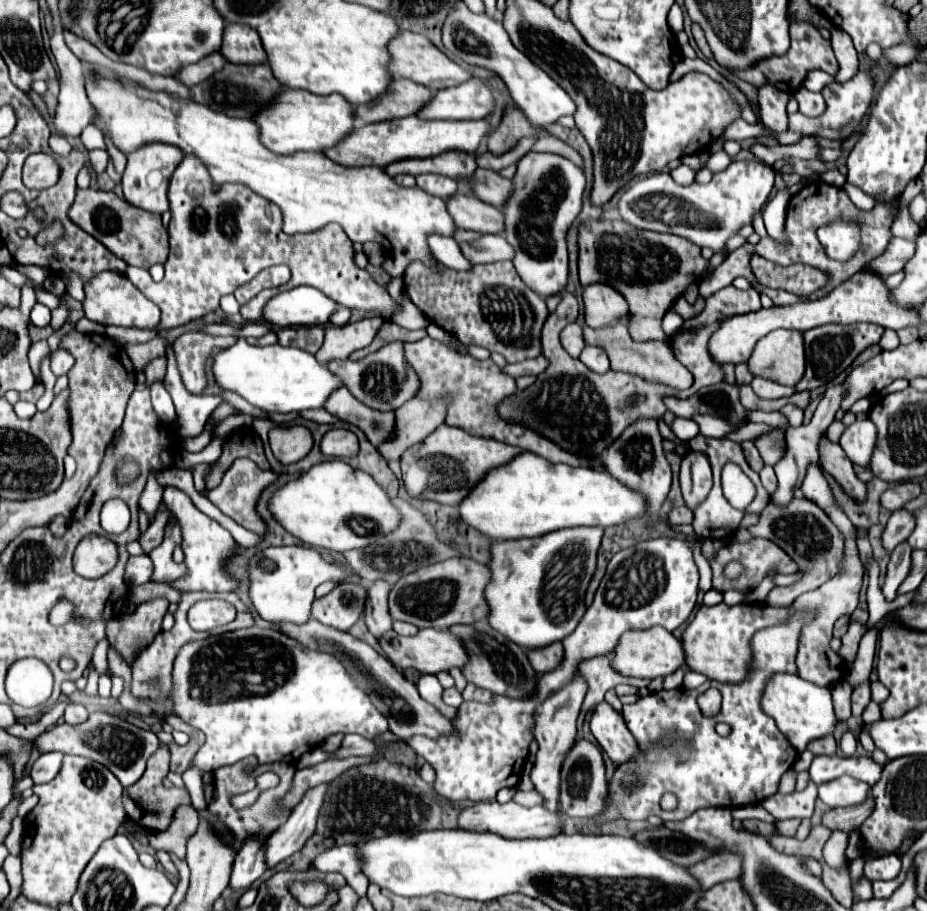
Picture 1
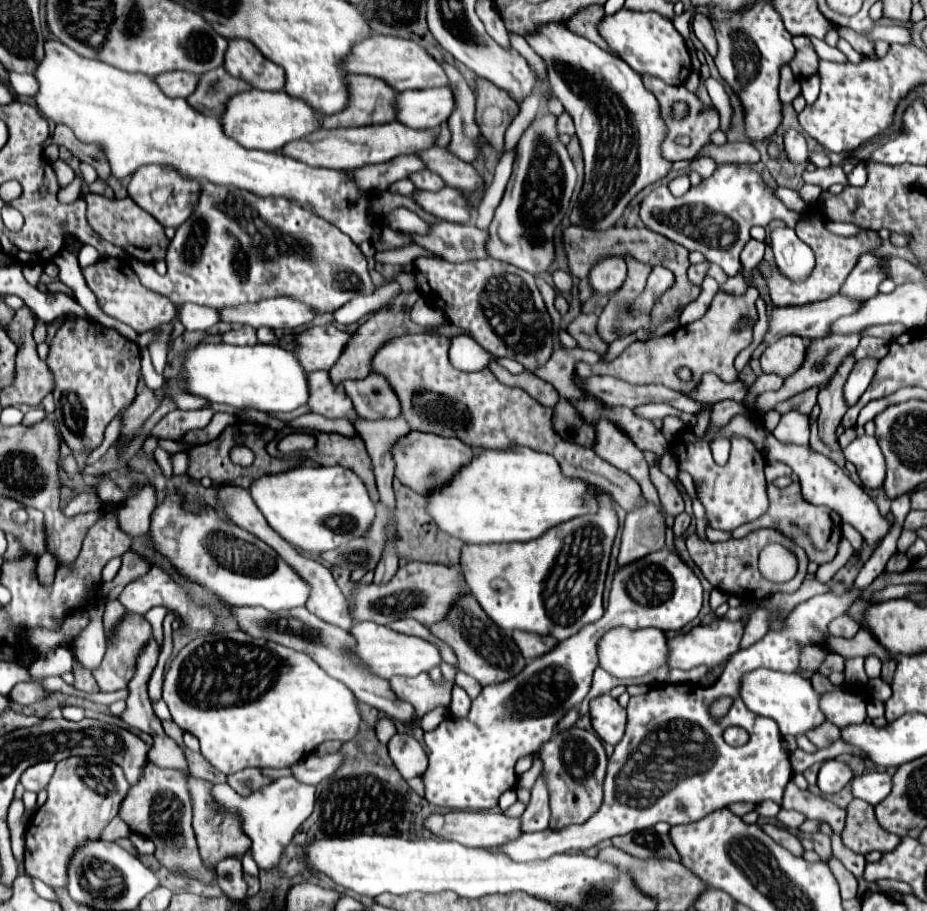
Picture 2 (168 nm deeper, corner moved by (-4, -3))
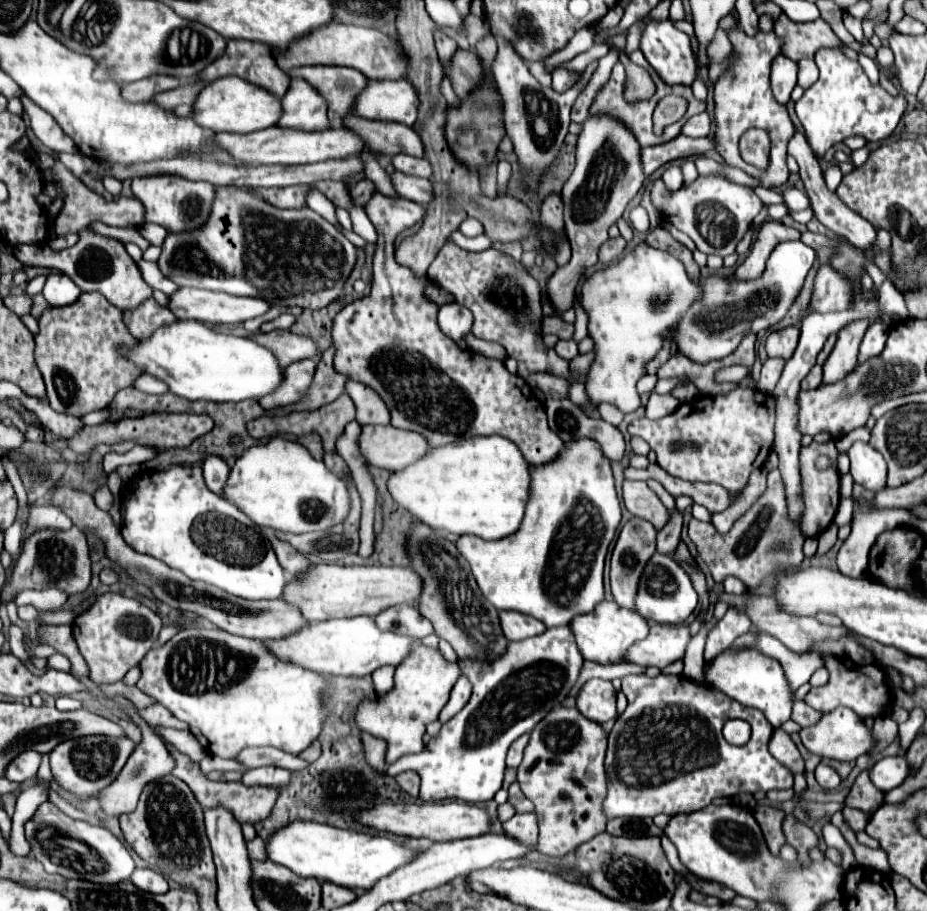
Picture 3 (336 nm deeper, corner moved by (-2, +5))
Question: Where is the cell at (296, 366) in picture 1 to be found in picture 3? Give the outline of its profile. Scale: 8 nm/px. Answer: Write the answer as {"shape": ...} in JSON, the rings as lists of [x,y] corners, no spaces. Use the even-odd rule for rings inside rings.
{"shape":[[[175,321],[173,325],[157,329],[151,339],[139,341],[135,347],[137,349],[131,349],[129,357],[133,357],[137,365],[143,365],[147,373],[163,379],[171,393],[189,401],[259,401],[261,397],[277,391],[285,371],[277,357],[253,339],[217,333],[201,321]]]}

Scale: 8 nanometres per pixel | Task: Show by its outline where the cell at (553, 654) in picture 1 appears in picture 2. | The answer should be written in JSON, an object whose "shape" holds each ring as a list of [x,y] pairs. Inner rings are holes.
{"shape":[[[513,631],[513,641],[519,645],[525,659],[535,659],[549,649],[555,647],[555,637],[549,635],[537,635],[537,633],[525,633],[525,631]]]}

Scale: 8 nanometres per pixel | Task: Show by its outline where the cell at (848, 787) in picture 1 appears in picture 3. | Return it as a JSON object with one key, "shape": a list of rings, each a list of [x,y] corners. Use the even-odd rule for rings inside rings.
{"shape":[[[903,755],[897,757],[883,757],[879,759],[871,769],[869,769],[869,779],[873,781],[873,785],[881,791],[889,791],[897,785],[903,783],[903,779],[907,777],[909,767]]]}

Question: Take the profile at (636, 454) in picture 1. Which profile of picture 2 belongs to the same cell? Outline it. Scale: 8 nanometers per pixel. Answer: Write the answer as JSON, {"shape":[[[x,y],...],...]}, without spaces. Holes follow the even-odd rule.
{"shape":[[[647,503],[643,509],[629,513],[625,519],[623,535],[621,535],[621,551],[617,557],[617,565],[629,565],[647,553],[659,551],[665,547],[665,523],[659,517],[659,511]]]}

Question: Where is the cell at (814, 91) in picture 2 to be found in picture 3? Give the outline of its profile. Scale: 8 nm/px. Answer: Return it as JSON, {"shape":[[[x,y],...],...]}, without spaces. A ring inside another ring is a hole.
{"shape":[[[803,59],[799,63],[799,81],[797,81],[797,85],[807,89],[817,81],[817,77],[819,77],[819,69],[817,69],[815,61],[813,59]]]}

